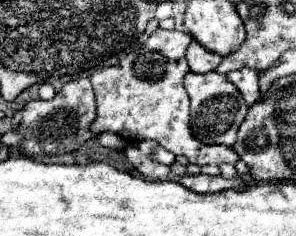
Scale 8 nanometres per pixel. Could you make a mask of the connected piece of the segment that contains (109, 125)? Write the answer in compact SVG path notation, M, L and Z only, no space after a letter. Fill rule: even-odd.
M158 28L154 34L134 52L126 54L116 66L96 70L90 80L96 94L96 118L90 124L92 134L114 132L128 142L156 140L172 154L184 154L192 164L222 164L236 162L234 148L224 144L204 144L190 128L190 102L182 86L188 74L186 48L192 42L192 34L178 30Z

